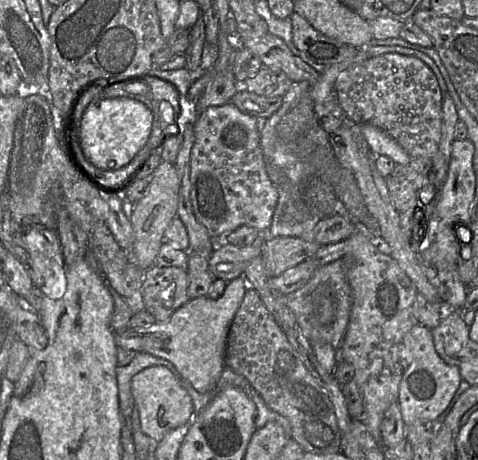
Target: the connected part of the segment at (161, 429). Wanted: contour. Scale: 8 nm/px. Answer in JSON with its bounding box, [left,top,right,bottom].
[131,366,193,444]

